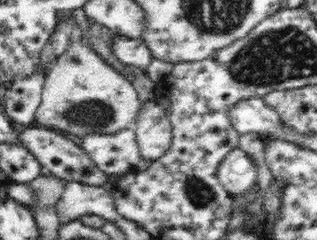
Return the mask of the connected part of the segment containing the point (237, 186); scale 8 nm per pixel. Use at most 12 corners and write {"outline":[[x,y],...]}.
{"outline":[[238,147],[220,162],[218,177],[229,194],[256,183],[256,166]]}

